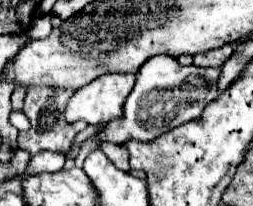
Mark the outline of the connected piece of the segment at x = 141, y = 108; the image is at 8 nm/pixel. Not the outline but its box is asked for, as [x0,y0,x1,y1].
[76,55,220,167]

